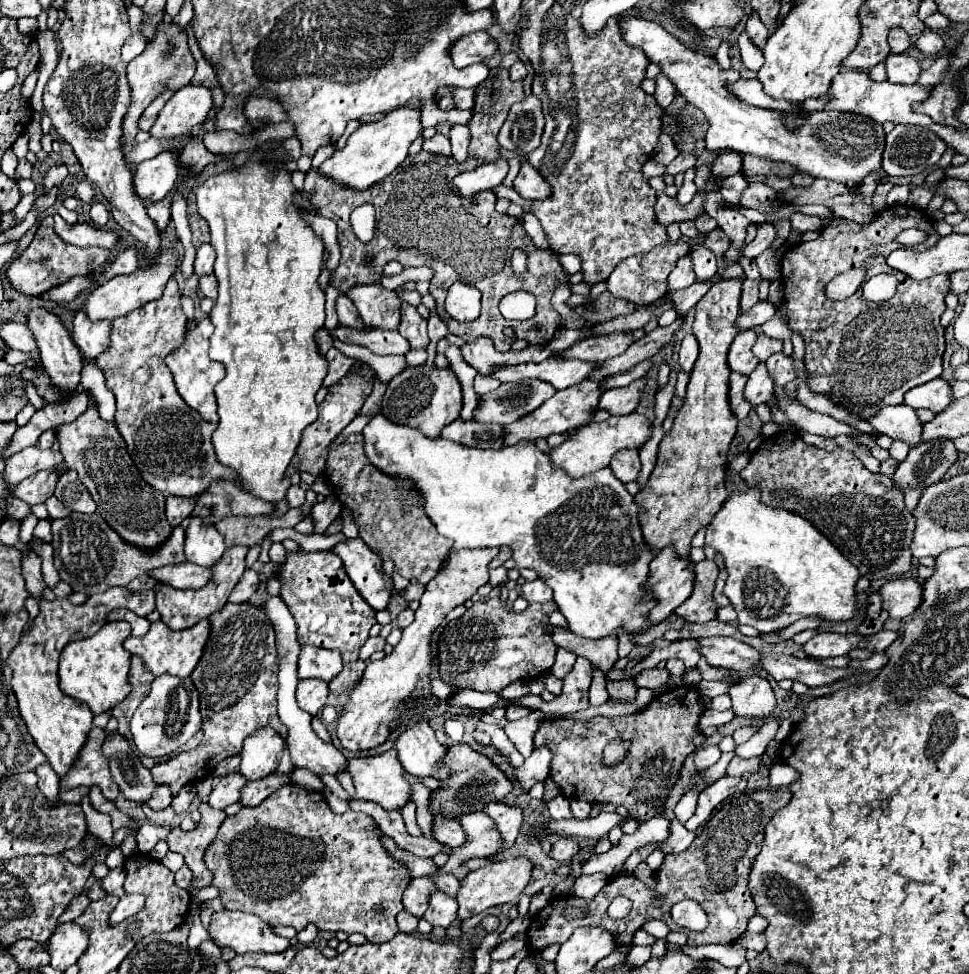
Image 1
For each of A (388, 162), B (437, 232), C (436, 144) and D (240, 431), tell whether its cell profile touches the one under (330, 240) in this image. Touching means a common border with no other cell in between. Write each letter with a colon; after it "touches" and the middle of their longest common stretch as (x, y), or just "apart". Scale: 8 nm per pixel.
A: apart
B: touches (337, 237)
C: apart
D: touches (315, 231)

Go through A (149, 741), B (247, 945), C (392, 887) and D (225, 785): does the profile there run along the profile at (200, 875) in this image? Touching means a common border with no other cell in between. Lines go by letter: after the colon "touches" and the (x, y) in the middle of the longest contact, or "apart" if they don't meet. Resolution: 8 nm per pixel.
A: apart
B: apart
C: touches (209, 847)
D: touches (212, 807)

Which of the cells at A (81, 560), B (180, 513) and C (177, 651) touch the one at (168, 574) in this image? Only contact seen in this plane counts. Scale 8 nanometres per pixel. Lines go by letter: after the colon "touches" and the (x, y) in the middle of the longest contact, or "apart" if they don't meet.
A: touches (161, 566)
B: apart
C: apart

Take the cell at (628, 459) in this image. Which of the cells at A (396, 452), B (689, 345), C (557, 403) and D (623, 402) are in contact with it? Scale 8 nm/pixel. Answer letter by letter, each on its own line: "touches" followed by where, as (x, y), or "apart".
A: touches (615, 476)
B: apart
C: apart
D: apart

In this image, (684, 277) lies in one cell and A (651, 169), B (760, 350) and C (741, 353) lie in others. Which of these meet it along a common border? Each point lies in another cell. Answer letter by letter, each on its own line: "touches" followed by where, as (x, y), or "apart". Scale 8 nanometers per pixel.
A: apart
B: apart
C: apart

